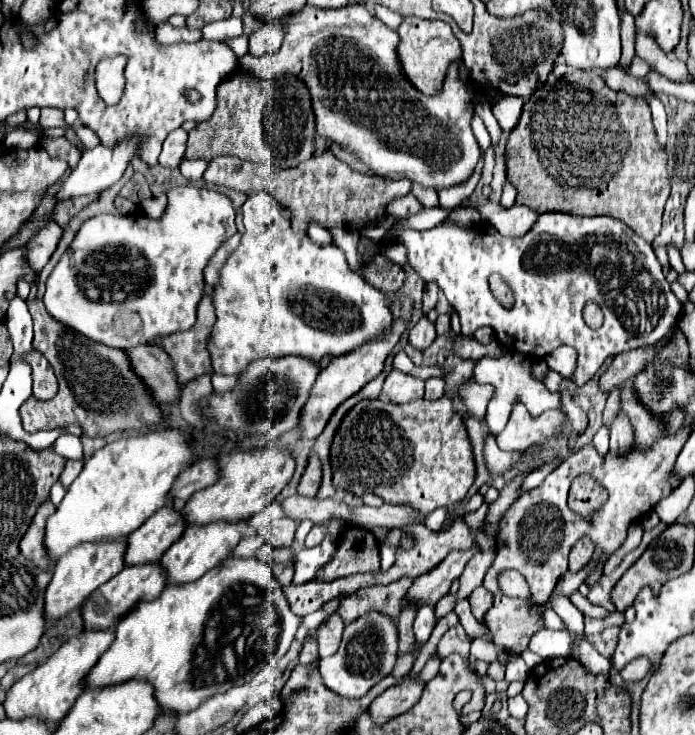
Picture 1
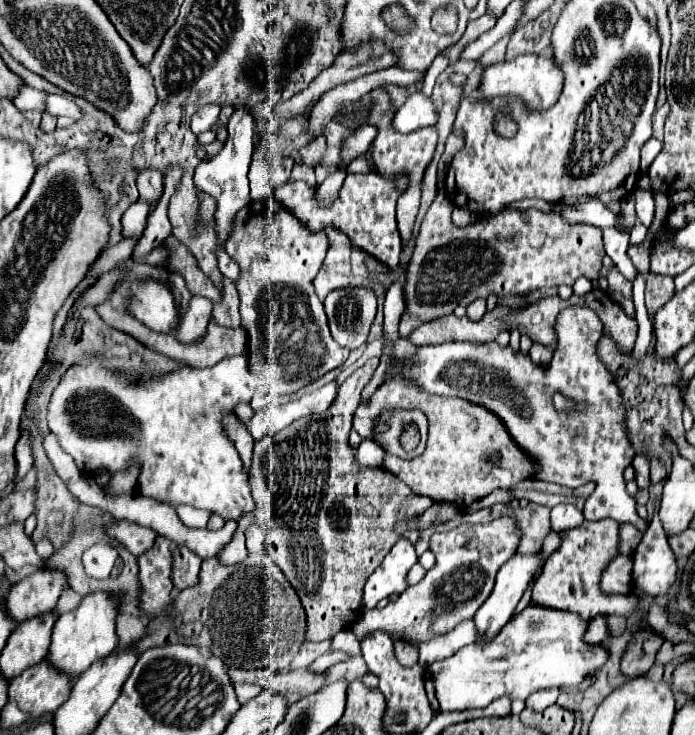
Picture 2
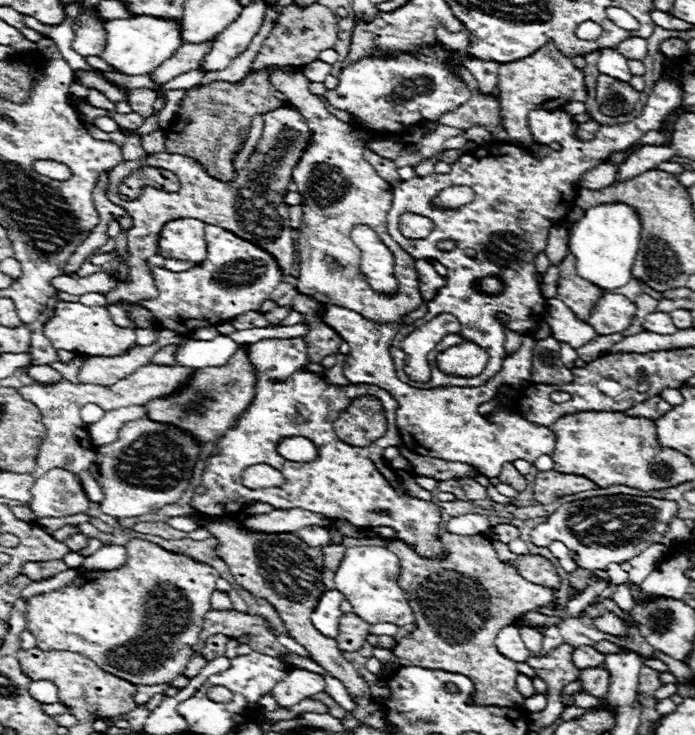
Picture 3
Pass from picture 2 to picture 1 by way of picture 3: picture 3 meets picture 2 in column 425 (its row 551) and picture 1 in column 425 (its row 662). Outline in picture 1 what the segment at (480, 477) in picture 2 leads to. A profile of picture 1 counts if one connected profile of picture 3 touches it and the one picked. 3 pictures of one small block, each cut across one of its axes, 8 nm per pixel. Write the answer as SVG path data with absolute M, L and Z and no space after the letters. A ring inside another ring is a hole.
M448 396L434 402L414 400L408 404L362 400L346 414L336 432L330 458L338 490L356 496L372 492L388 504L408 504L422 514L462 502L476 480L476 464L464 416L454 410Z

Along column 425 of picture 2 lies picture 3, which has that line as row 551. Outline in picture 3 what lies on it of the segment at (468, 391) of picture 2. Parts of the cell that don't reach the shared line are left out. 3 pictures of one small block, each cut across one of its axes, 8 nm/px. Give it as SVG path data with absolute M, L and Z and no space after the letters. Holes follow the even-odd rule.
M356 546L356 548L346 550L346 556L340 568L336 570L334 582L336 582L338 592L342 592L344 598L352 604L354 614L364 618L366 622L370 624L392 622L396 626L404 626L404 624L414 622L414 614L408 606L408 600L404 598L402 588L398 586L398 574L400 574L398 556L392 554L388 548Z

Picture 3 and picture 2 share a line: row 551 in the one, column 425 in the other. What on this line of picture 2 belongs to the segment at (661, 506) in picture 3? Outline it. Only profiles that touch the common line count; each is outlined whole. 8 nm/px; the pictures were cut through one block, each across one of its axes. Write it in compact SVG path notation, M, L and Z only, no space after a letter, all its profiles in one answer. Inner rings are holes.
M508 516L488 524L460 524L454 530L432 534L430 552L436 556L434 568L426 570L418 584L408 586L396 602L390 602L382 610L362 612L352 624L352 632L358 640L364 640L376 630L382 630L392 640L404 640L416 646L448 634L460 622L474 618L494 588L498 568L516 552L518 538L516 522Z

